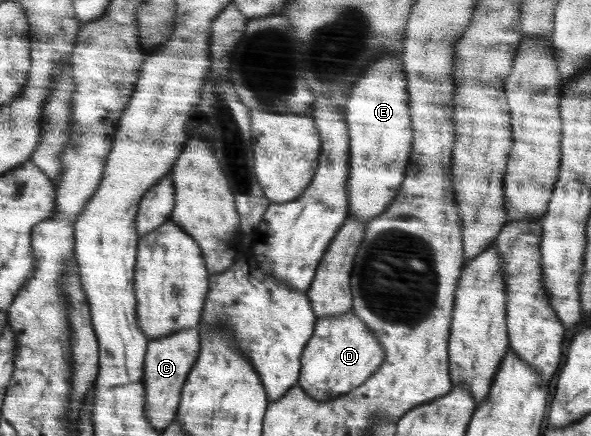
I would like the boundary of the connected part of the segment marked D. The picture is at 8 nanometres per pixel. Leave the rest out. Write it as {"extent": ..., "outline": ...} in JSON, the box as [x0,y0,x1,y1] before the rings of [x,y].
{"extent":[298,309,385,401],"outline":[[[353,309],[335,316],[317,318],[317,329],[310,339],[311,346],[303,349],[303,378],[298,378],[298,385],[317,401],[336,399],[361,386],[385,360],[385,350],[377,342],[375,333]]]}

